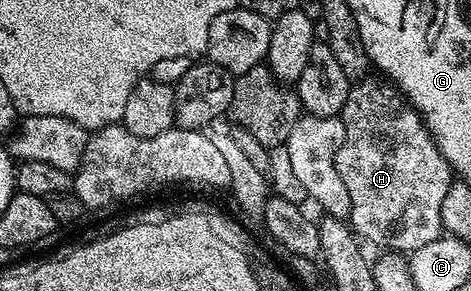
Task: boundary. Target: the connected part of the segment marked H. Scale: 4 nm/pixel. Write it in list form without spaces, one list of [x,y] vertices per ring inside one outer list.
[[[362,78],[351,87],[348,102],[344,102],[340,113],[345,140],[334,164],[351,198],[348,217],[351,229],[363,241],[379,244],[382,250],[409,254],[443,235],[442,203],[452,183],[452,169],[435,146],[432,133],[414,105],[389,80],[377,79]]]

